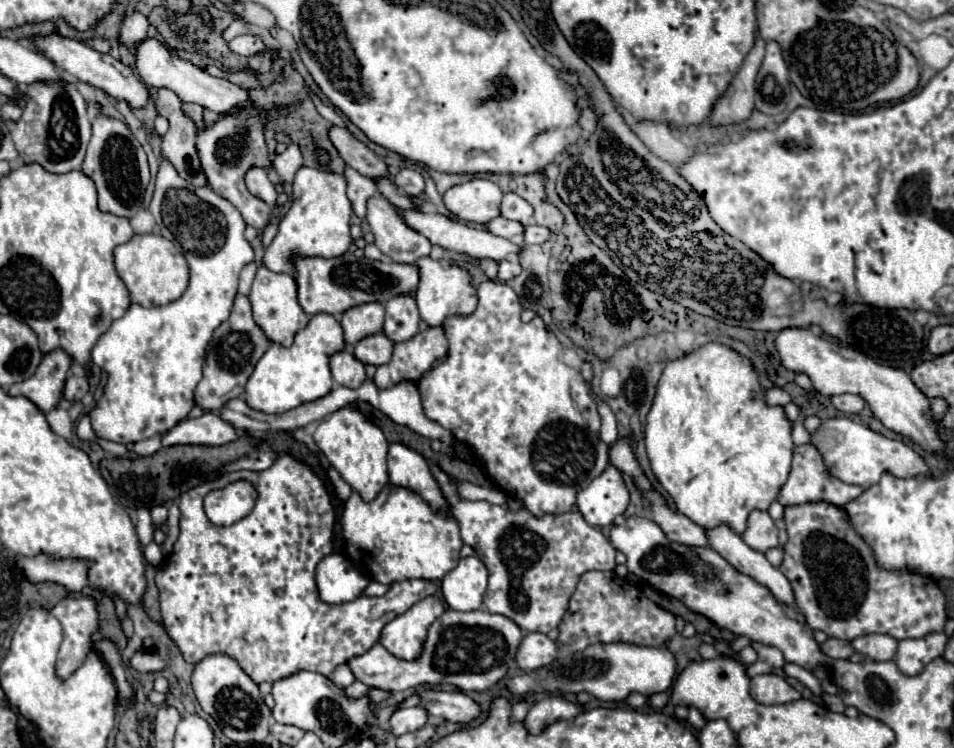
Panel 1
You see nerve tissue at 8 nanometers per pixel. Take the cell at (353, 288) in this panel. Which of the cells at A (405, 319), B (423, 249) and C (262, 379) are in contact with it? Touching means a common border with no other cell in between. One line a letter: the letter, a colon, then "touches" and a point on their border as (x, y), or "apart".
A: touches (398, 295)
B: touches (398, 261)
C: touches (322, 312)

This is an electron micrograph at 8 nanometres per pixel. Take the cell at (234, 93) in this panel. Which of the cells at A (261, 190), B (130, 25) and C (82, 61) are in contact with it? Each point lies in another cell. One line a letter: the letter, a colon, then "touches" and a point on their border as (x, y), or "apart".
A: apart
B: touches (141, 40)
C: touches (142, 80)

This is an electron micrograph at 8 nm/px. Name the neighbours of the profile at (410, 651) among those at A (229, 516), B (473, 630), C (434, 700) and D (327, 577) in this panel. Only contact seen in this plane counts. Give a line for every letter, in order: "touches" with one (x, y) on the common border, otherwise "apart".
A: apart
B: touches (421, 646)
C: apart
D: apart

